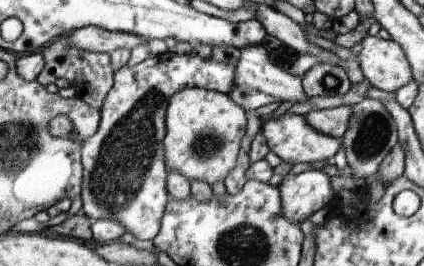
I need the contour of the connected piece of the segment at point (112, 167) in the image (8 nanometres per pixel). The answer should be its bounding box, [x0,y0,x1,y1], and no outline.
[80,53,235,241]

